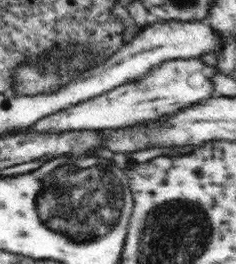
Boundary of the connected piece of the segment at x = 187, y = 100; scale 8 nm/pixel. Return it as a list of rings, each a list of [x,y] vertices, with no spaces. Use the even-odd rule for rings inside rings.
[[[201,58],[169,59],[169,61],[163,61],[159,66],[149,69],[139,79],[127,81],[124,85],[103,93],[103,95],[97,95],[97,97],[81,101],[73,107],[51,113],[45,118],[39,119],[35,125],[21,129],[17,133],[121,129],[121,127],[131,127],[137,123],[143,125],[149,121],[157,121],[167,115],[173,115],[185,107],[211,99],[215,93],[211,82],[215,73],[218,73],[217,69],[205,64]]]

